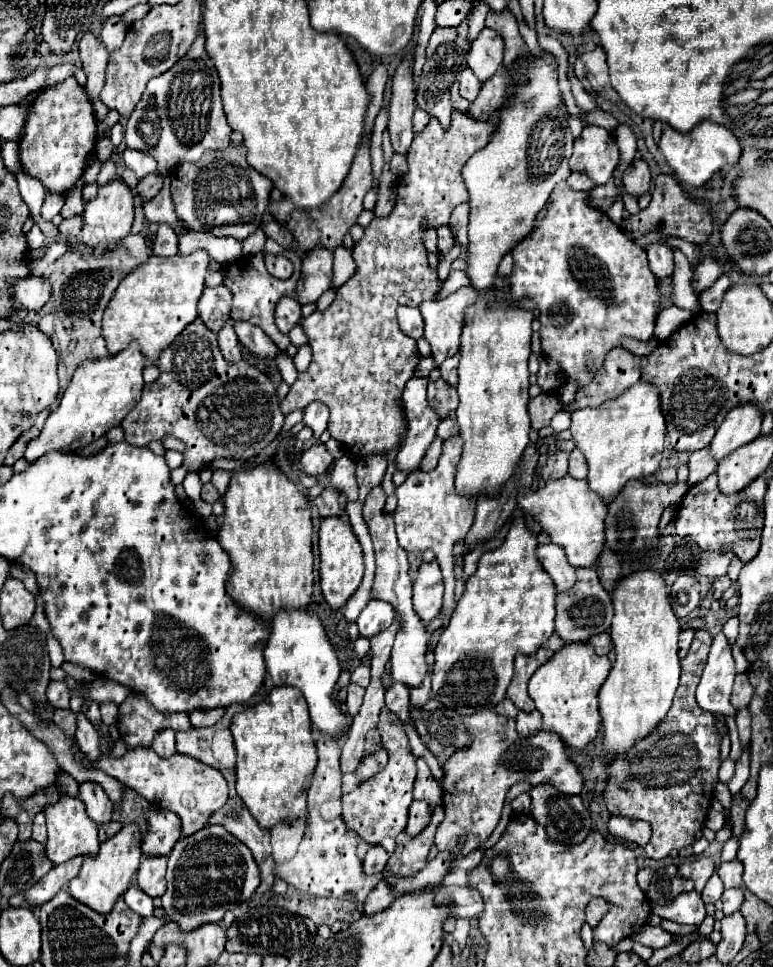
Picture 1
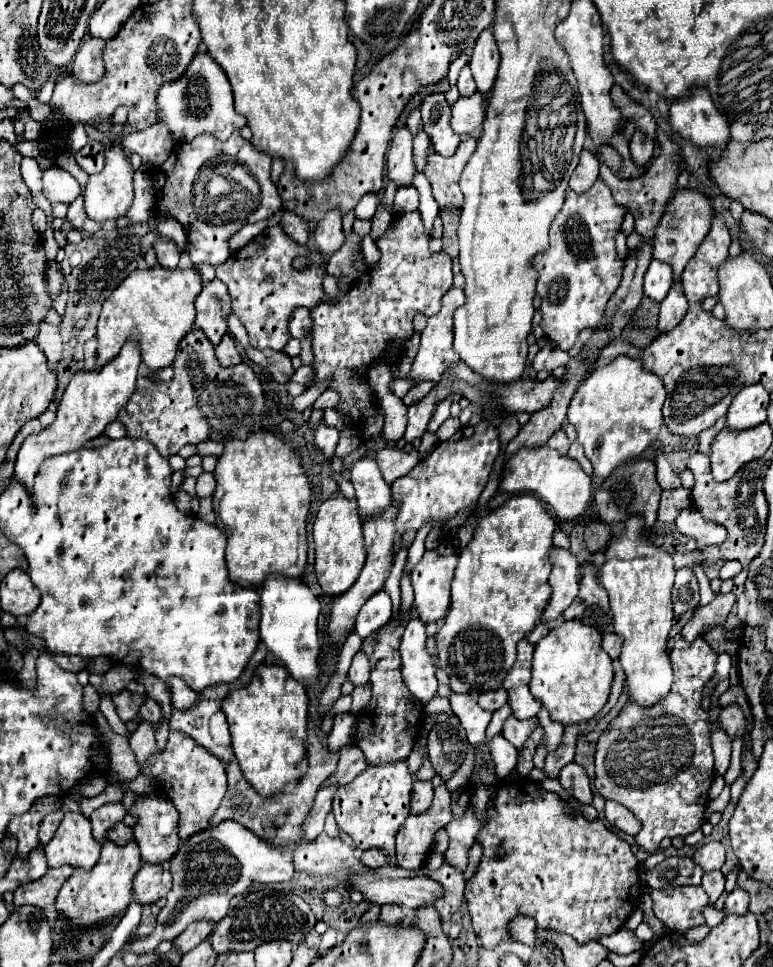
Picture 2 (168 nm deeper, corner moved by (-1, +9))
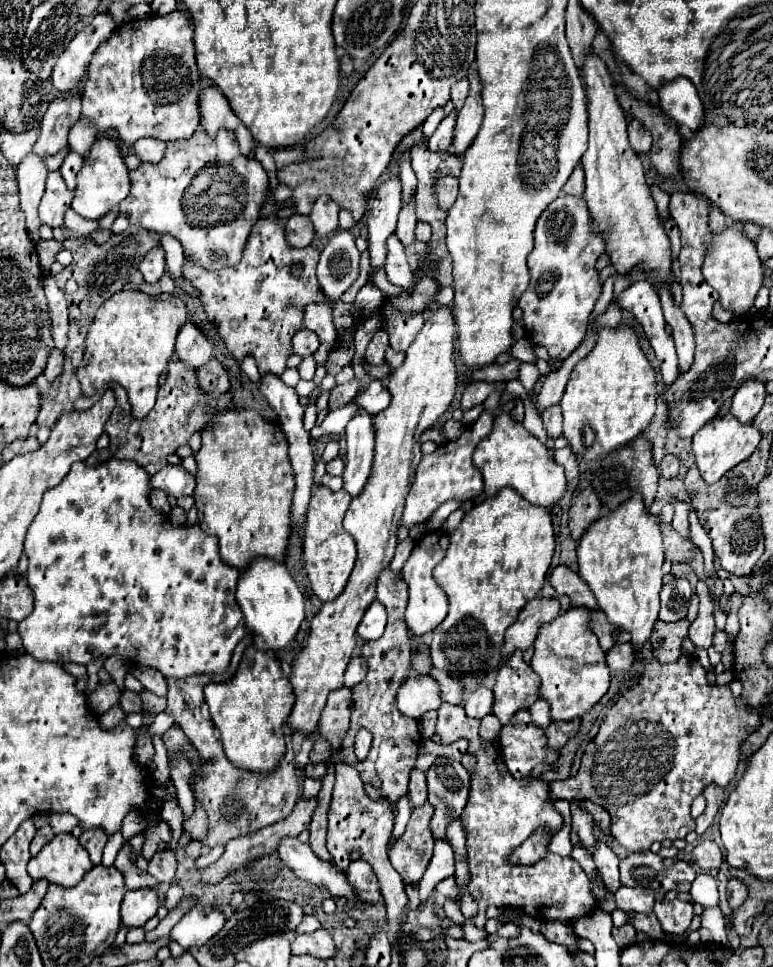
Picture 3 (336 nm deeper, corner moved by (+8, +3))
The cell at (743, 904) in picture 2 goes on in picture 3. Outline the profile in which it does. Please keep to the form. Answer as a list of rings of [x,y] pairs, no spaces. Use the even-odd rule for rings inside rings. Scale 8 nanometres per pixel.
[[[730,878],[728,880],[728,902],[730,902],[730,906],[732,908],[742,906],[744,900],[746,900],[746,896],[748,896],[746,886],[738,878]]]

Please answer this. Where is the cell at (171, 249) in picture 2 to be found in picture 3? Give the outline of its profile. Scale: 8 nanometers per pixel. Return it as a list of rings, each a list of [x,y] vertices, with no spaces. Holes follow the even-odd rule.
[[[160,246],[152,248],[146,258],[142,260],[142,264],[138,266],[138,270],[142,272],[144,276],[144,282],[148,284],[154,284],[162,278],[162,274],[166,272],[166,260],[164,260],[164,250]]]

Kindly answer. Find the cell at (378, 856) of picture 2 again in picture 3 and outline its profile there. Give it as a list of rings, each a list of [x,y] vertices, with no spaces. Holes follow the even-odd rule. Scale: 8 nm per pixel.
[[[364,860],[350,862],[346,876],[362,904],[376,904],[380,900],[380,896],[382,896],[380,886],[378,886],[376,874],[368,862],[364,862]]]

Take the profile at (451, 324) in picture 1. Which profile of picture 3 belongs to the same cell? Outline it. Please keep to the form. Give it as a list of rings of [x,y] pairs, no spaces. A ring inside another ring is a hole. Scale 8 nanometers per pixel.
[[[438,308],[424,324],[424,328],[420,330],[420,334],[416,336],[416,340],[410,344],[410,348],[406,350],[406,358],[402,362],[400,368],[396,368],[388,380],[388,392],[392,396],[390,406],[382,412],[378,412],[374,416],[374,430],[376,430],[376,448],[374,448],[374,464],[372,464],[372,472],[370,472],[370,480],[366,482],[364,490],[352,498],[352,504],[344,516],[344,530],[356,540],[358,546],[358,560],[356,566],[352,570],[352,576],[344,588],[344,592],[332,600],[326,602],[320,612],[312,618],[310,624],[310,634],[308,634],[308,642],[302,648],[300,654],[296,654],[294,664],[292,664],[292,674],[290,674],[290,682],[294,686],[294,694],[296,694],[296,704],[292,708],[292,714],[288,718],[288,726],[292,728],[292,732],[300,732],[304,736],[312,736],[318,732],[318,720],[320,720],[320,712],[326,704],[326,698],[332,690],[342,688],[344,686],[344,670],[352,658],[354,646],[356,646],[356,628],[366,612],[366,608],[374,602],[376,598],[376,578],[378,574],[390,564],[394,550],[396,550],[396,530],[400,526],[400,518],[402,518],[402,506],[406,500],[406,494],[410,490],[410,486],[414,484],[414,476],[416,476],[416,468],[420,464],[422,452],[420,452],[420,436],[424,430],[428,430],[432,424],[438,422],[438,418],[450,408],[454,394],[456,394],[456,364],[454,364],[454,342],[456,342],[456,324],[452,318],[450,308]]]

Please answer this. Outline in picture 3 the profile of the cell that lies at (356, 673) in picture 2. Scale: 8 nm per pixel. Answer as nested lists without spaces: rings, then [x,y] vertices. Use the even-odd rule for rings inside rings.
[[[354,656],[350,660],[350,666],[346,668],[346,674],[344,674],[344,686],[346,688],[352,688],[356,686],[358,682],[362,682],[362,678],[366,676],[366,670],[368,670],[368,664],[362,656]]]

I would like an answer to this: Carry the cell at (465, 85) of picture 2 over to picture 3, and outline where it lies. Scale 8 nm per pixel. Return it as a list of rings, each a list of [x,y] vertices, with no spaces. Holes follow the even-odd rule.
[[[466,78],[452,86],[452,102],[454,102],[456,110],[460,110],[464,106],[464,100],[466,100],[468,92],[470,92],[470,82]]]

